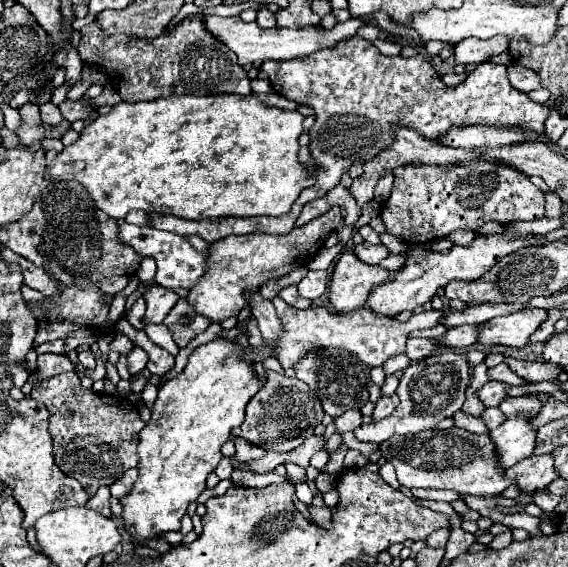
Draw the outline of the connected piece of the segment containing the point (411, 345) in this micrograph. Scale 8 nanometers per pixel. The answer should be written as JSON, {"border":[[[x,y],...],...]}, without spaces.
{"border":[[[411,338],[407,340],[407,348],[405,348],[405,354],[411,362],[419,362],[423,358],[427,358],[429,354],[433,354],[437,350],[437,346],[433,346],[431,340],[427,338]]]}

